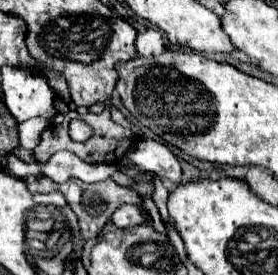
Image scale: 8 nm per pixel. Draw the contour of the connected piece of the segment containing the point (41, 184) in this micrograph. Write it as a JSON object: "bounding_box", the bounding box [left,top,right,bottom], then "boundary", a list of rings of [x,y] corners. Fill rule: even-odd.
{"bounding_box":[28,177,142,239],"boundary":[[[38,177],[34,183],[28,183],[28,189],[34,193],[34,191],[62,191],[62,195],[66,197],[66,201],[70,203],[72,211],[76,213],[78,217],[78,225],[80,225],[80,235],[84,239],[96,239],[98,233],[102,231],[104,223],[110,219],[112,211],[122,205],[122,203],[142,203],[140,195],[134,193],[132,189],[126,189],[126,187],[120,187],[116,185],[112,179],[106,179],[106,181],[100,181],[100,183],[82,183],[80,179],[70,179],[62,185],[50,181],[48,177]]]}

